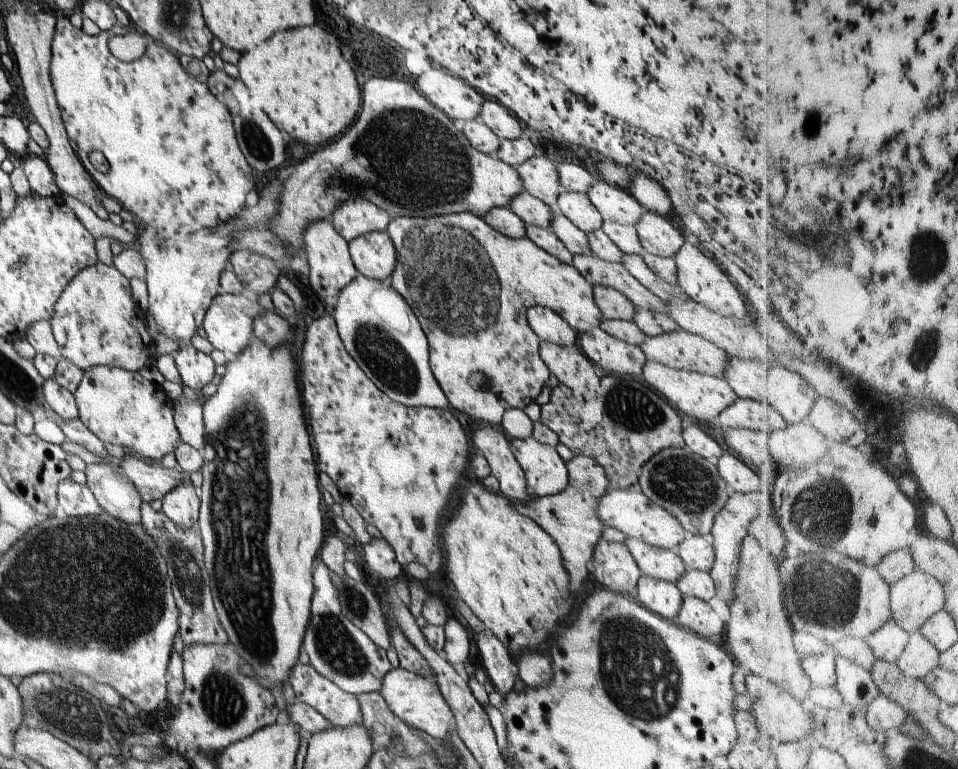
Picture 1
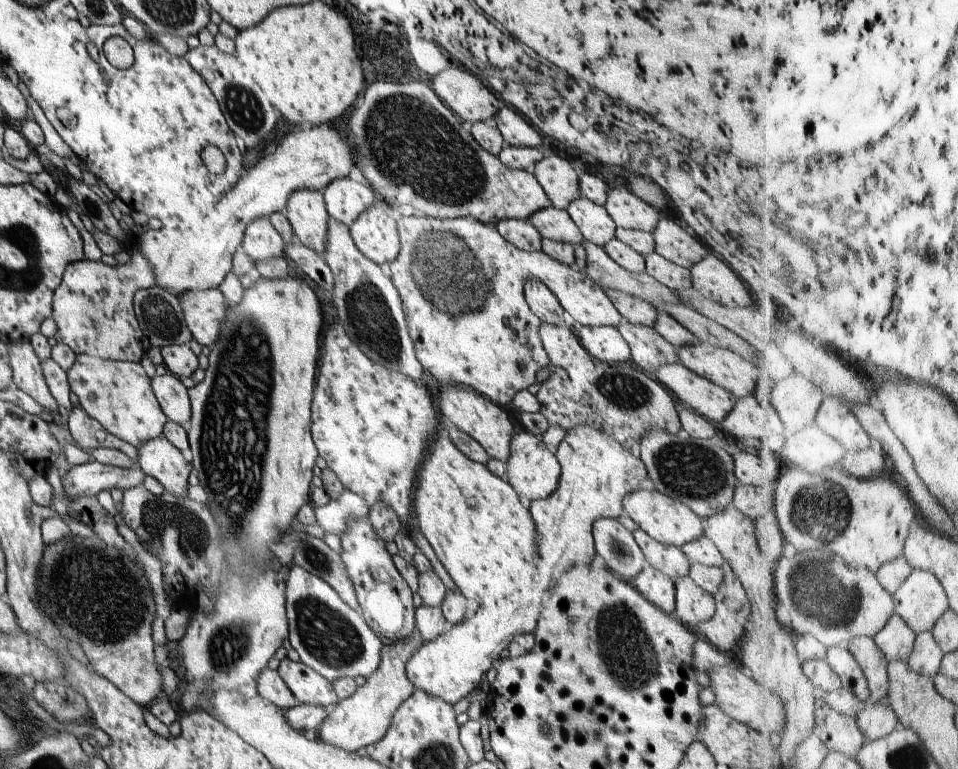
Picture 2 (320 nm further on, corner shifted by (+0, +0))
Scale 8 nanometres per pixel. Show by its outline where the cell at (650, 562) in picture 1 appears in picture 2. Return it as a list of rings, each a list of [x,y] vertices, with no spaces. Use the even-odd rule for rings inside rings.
[[[636,528],[633,535],[645,556],[645,562],[648,562],[650,566],[660,570],[671,579],[689,574],[688,557],[680,547],[662,544],[641,528]]]

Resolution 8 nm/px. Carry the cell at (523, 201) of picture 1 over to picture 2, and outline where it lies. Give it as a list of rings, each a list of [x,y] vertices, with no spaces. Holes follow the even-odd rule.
[[[554,206],[546,207],[536,211],[528,220],[538,229],[544,239],[570,243],[575,246],[586,242],[566,209],[559,209]]]

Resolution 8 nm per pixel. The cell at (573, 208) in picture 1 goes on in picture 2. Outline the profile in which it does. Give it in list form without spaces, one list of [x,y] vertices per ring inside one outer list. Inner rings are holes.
[[[580,196],[574,199],[566,210],[586,242],[590,241],[603,247],[615,237],[617,226],[603,206],[595,205],[594,202]]]

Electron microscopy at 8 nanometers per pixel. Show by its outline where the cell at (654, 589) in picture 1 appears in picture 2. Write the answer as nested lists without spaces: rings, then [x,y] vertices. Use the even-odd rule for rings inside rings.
[[[645,562],[632,580],[627,580],[651,603],[668,614],[675,610],[675,584],[673,579]]]

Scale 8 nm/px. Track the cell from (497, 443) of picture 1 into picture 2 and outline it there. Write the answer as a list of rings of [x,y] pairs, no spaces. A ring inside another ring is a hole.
[[[441,385],[438,400],[440,400],[442,415],[450,418],[456,428],[477,440],[486,450],[489,458],[506,462],[511,451],[510,443],[512,434],[514,434],[514,426],[502,406],[475,390],[454,385]]]

